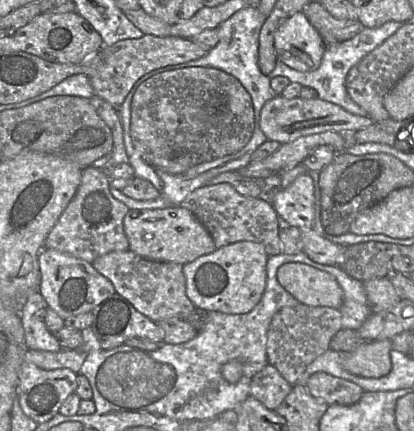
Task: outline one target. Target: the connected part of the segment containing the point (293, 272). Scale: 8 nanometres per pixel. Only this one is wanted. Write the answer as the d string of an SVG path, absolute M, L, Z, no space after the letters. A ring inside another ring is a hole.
M285 263L277 270L281 286L299 303L339 309L344 292L337 280L327 272L302 263Z

